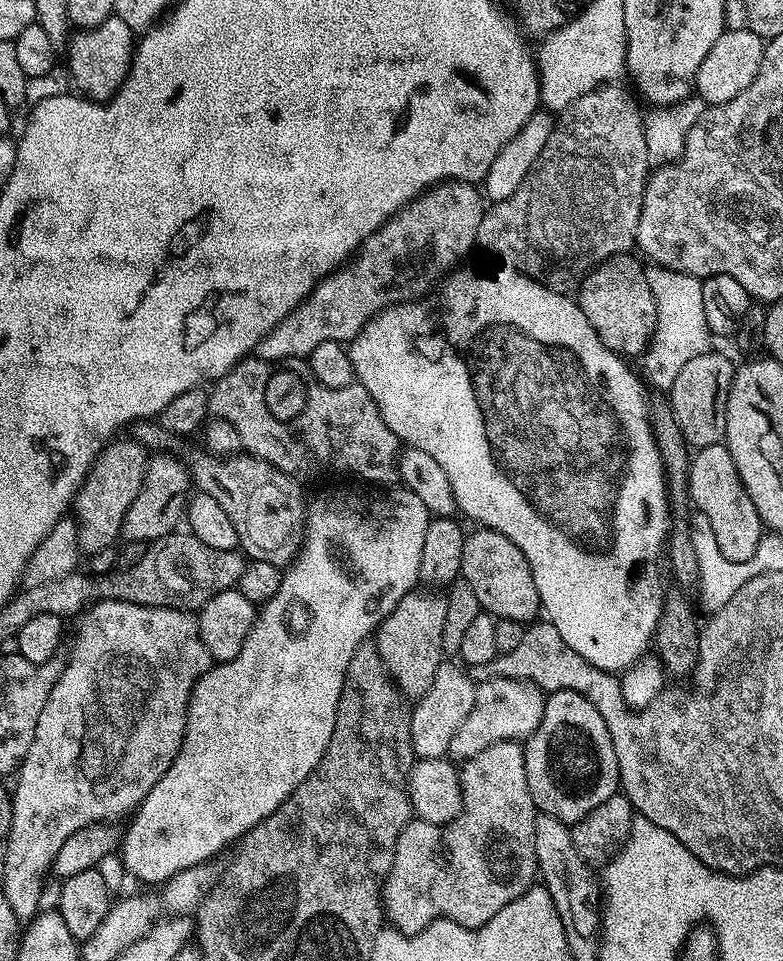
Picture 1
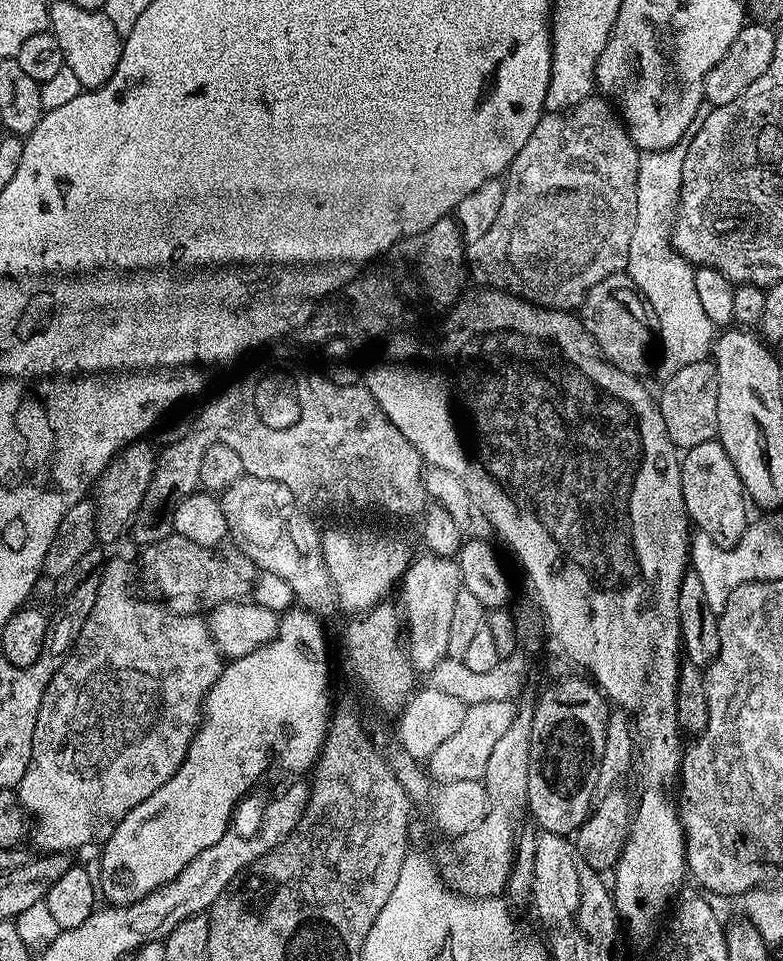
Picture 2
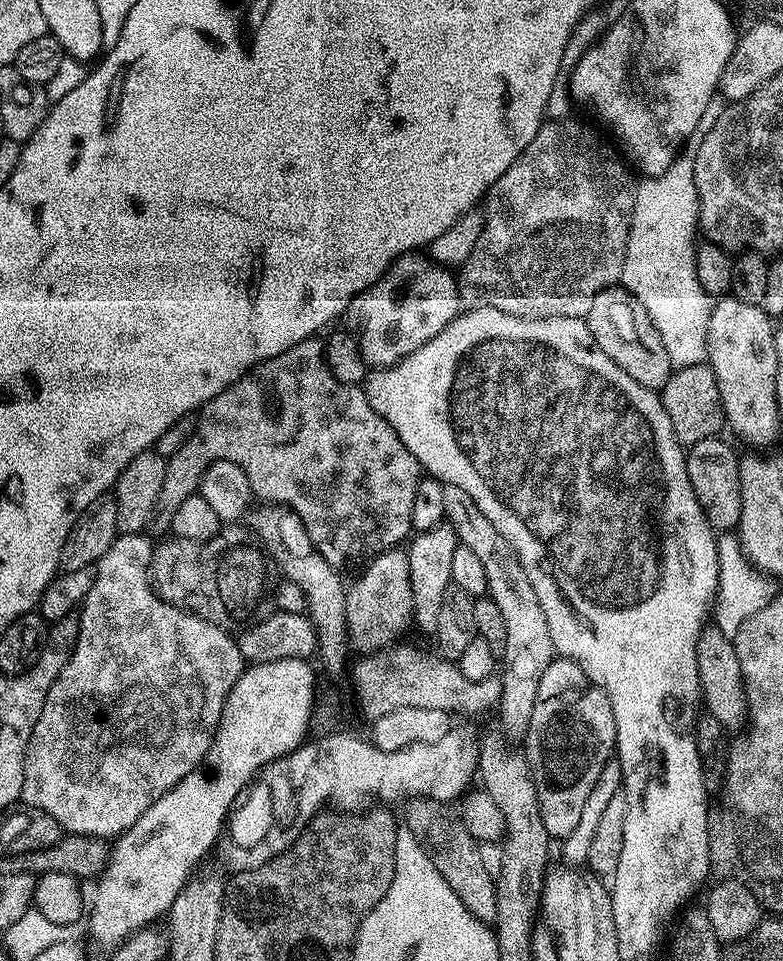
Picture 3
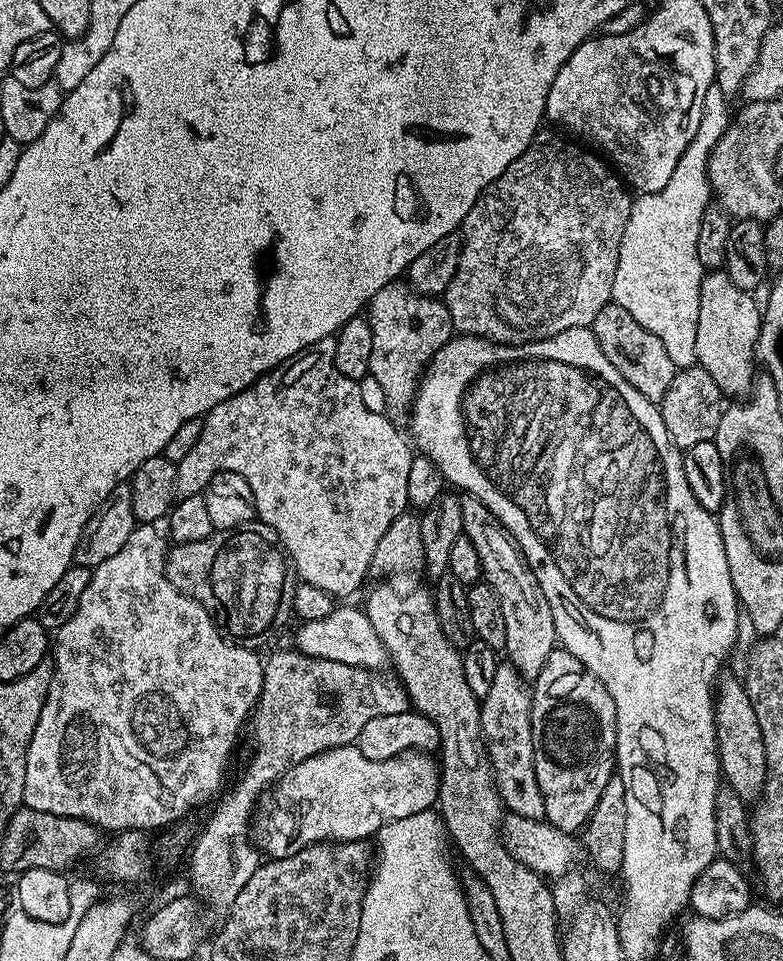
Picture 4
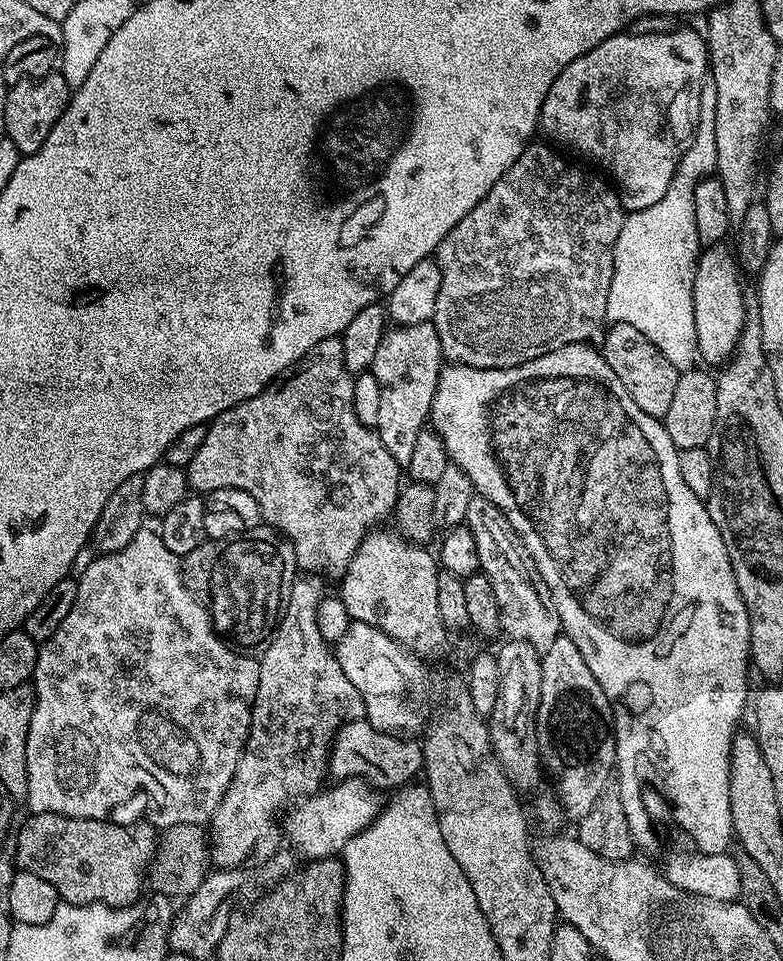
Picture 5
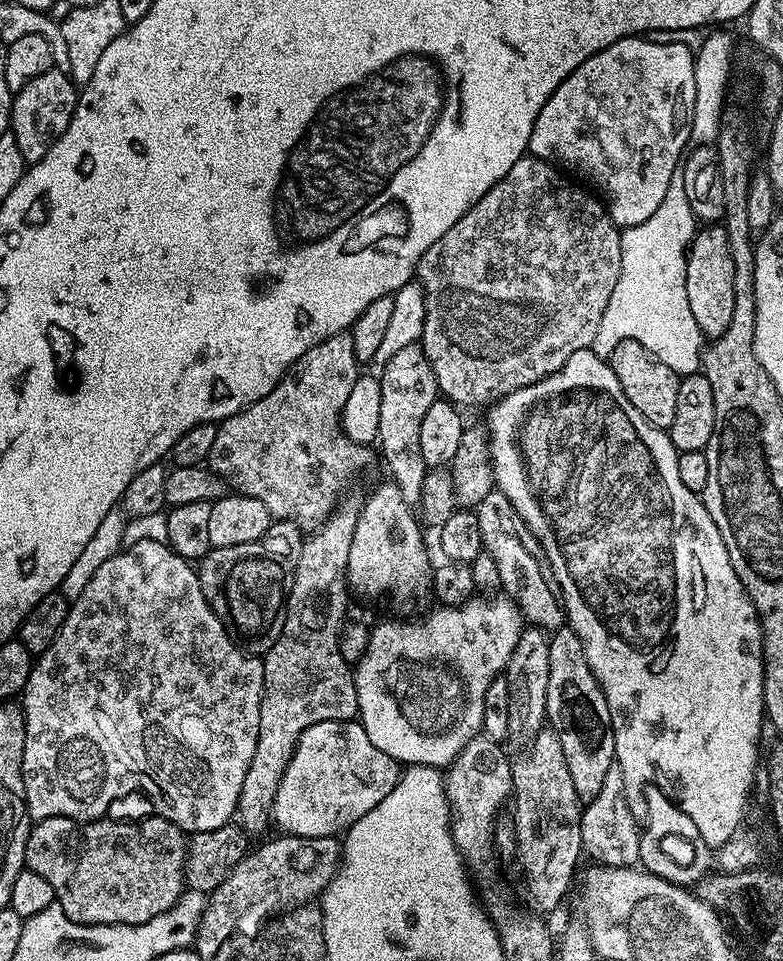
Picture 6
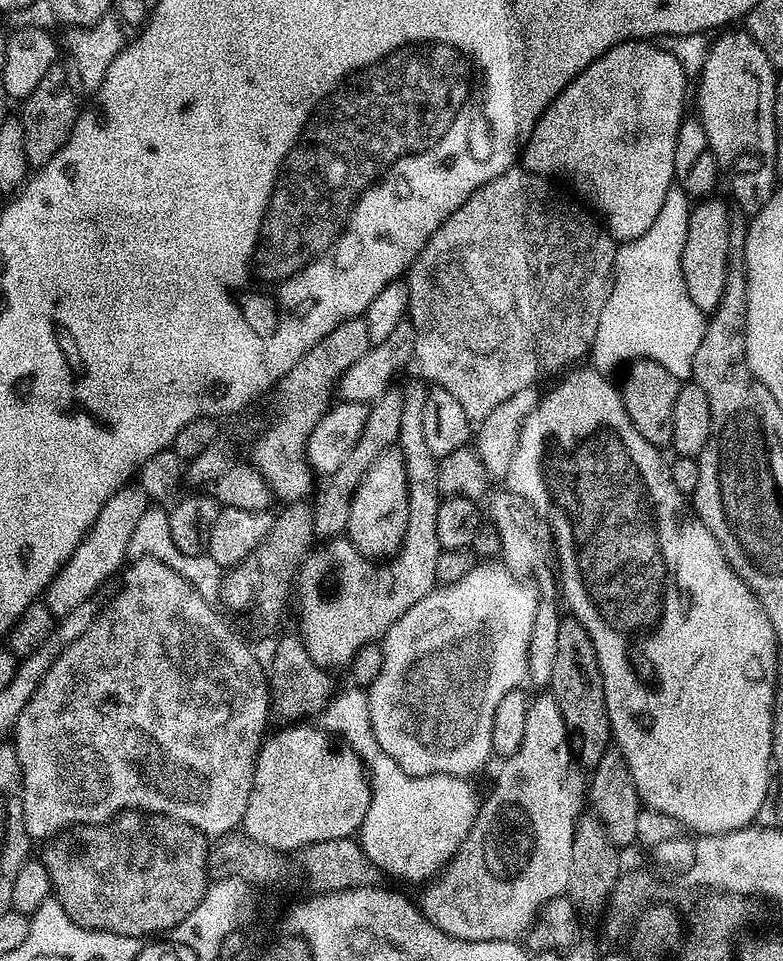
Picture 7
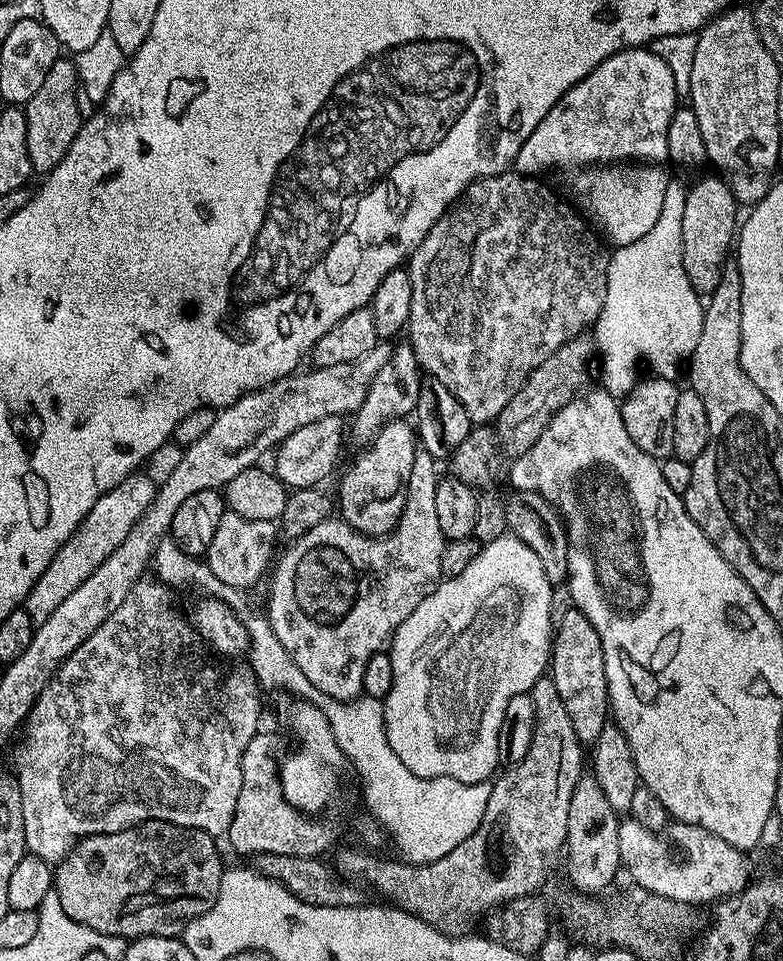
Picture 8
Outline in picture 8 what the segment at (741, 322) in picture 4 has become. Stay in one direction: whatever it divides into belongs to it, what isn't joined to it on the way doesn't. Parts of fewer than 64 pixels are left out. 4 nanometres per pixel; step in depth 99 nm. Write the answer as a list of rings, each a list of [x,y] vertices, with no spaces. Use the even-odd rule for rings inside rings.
[[[701,175],[701,180],[688,188],[682,213],[682,266],[697,294],[711,294],[714,286],[718,286],[724,262],[729,259],[738,232],[737,202],[719,175],[711,175]]]

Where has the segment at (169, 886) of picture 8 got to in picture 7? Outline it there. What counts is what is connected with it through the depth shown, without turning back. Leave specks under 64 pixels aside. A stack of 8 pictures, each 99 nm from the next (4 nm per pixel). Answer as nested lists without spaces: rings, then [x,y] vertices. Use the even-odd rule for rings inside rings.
[[[129,810],[106,824],[77,824],[65,828],[63,832],[57,832],[43,845],[44,853],[42,859],[46,866],[46,874],[50,874],[52,883],[52,896],[62,906],[62,910],[78,926],[87,928],[89,932],[113,932],[119,936],[135,936],[137,938],[152,938],[155,932],[171,933],[173,928],[202,902],[210,883],[208,874],[208,849],[210,847],[209,837],[200,832],[194,826],[182,823],[181,820],[171,820],[169,816],[157,816],[151,812]]]

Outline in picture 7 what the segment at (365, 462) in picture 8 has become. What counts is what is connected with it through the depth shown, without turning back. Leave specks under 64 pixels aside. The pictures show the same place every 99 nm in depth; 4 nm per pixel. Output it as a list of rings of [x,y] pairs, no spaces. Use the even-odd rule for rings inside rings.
[[[400,450],[383,452],[358,486],[350,506],[347,539],[361,556],[391,558],[404,544],[408,529],[408,471]]]

